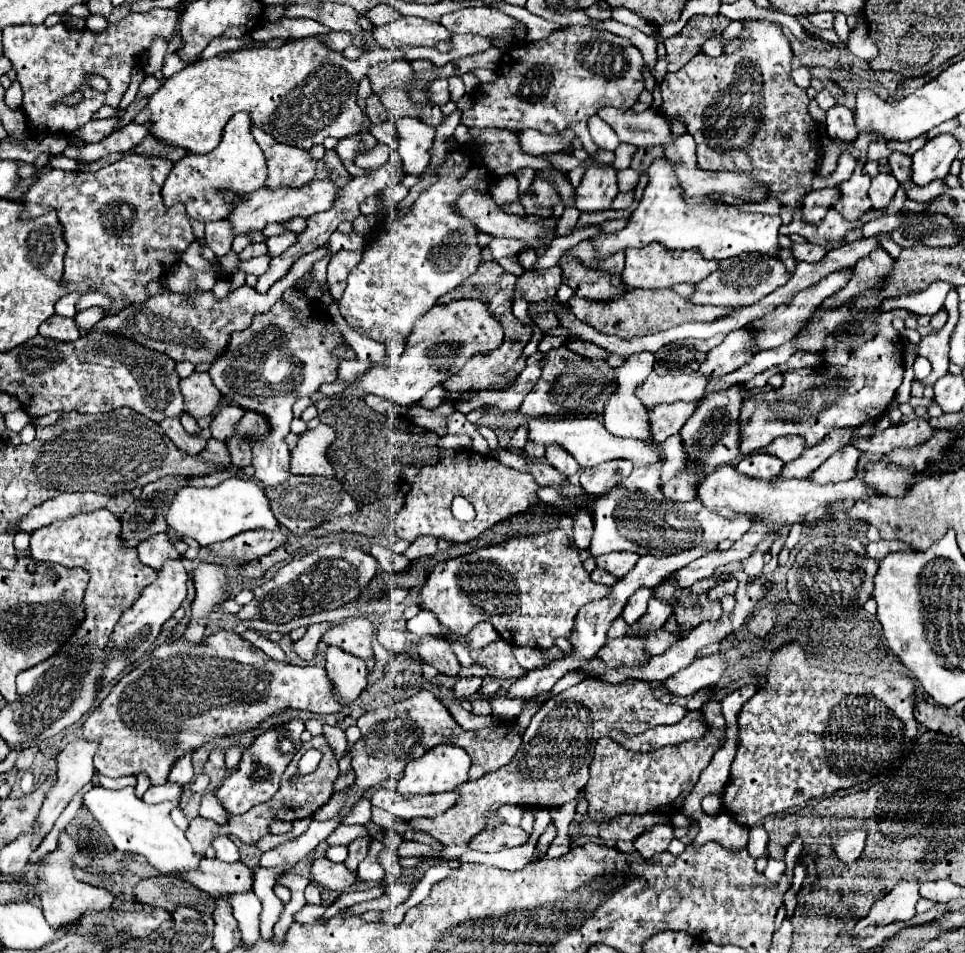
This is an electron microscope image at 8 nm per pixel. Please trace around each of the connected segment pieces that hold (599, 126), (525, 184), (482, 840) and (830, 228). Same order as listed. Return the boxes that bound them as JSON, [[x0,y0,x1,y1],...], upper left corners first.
[[588,115,620,151],[516,167,535,203],[470,825,530,853],[782,207,862,249]]

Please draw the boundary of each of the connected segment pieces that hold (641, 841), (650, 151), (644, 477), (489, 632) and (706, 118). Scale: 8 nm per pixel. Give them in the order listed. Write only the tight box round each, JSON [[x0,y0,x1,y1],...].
[[634,822,674,857],[630,145,664,173],[588,467,750,557],[464,621,500,649],[662,19,820,205]]

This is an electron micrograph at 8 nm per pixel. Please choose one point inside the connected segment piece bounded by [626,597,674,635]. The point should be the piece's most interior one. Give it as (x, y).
(658, 612)

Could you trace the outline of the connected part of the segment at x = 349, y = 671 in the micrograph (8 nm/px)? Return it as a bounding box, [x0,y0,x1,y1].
[326,645,366,705]

